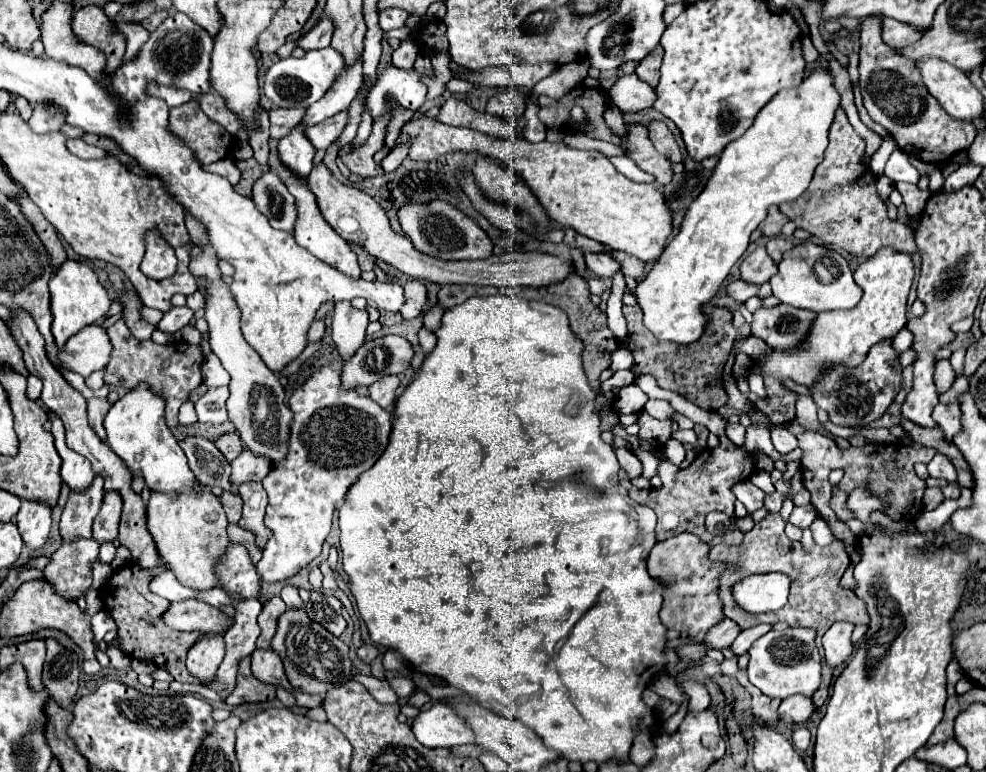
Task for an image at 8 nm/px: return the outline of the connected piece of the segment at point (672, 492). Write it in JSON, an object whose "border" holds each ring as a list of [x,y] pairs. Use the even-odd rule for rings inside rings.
{"border":[[[725,435],[719,437],[719,445],[715,449],[703,449],[695,461],[681,469],[669,461],[661,461],[661,471],[657,473],[663,481],[661,489],[637,489],[631,487],[629,495],[633,495],[635,501],[639,501],[641,505],[651,507],[657,517],[657,541],[665,541],[669,537],[675,537],[683,531],[687,533],[695,533],[699,535],[699,539],[703,539],[707,545],[717,545],[717,543],[727,543],[727,545],[739,545],[743,541],[743,533],[737,529],[735,525],[735,513],[733,513],[733,503],[735,503],[735,495],[731,491],[731,487],[743,479],[749,479],[755,473],[755,455],[745,451],[743,447],[737,447],[735,443],[731,443]],[[711,511],[723,511],[731,517],[731,525],[723,535],[711,535],[705,529],[705,517]]]}

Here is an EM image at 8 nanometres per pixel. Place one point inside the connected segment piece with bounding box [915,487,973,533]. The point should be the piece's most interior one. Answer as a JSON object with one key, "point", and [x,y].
{"point":[928,521]}

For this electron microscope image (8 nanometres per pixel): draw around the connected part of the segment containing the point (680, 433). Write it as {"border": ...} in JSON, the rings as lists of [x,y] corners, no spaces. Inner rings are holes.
{"border":[[[677,429],[677,431],[671,433],[671,439],[677,439],[677,441],[681,441],[681,443],[689,443],[689,445],[693,445],[693,447],[697,449],[697,435],[695,435],[695,431]]]}

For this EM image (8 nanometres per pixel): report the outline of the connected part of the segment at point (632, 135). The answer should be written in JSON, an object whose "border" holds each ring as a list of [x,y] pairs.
{"border":[[[629,125],[629,133],[623,141],[625,141],[623,147],[627,149],[627,155],[643,171],[651,173],[659,185],[671,183],[671,179],[673,179],[671,161],[653,147],[653,143],[647,135],[647,129],[643,125]]]}

